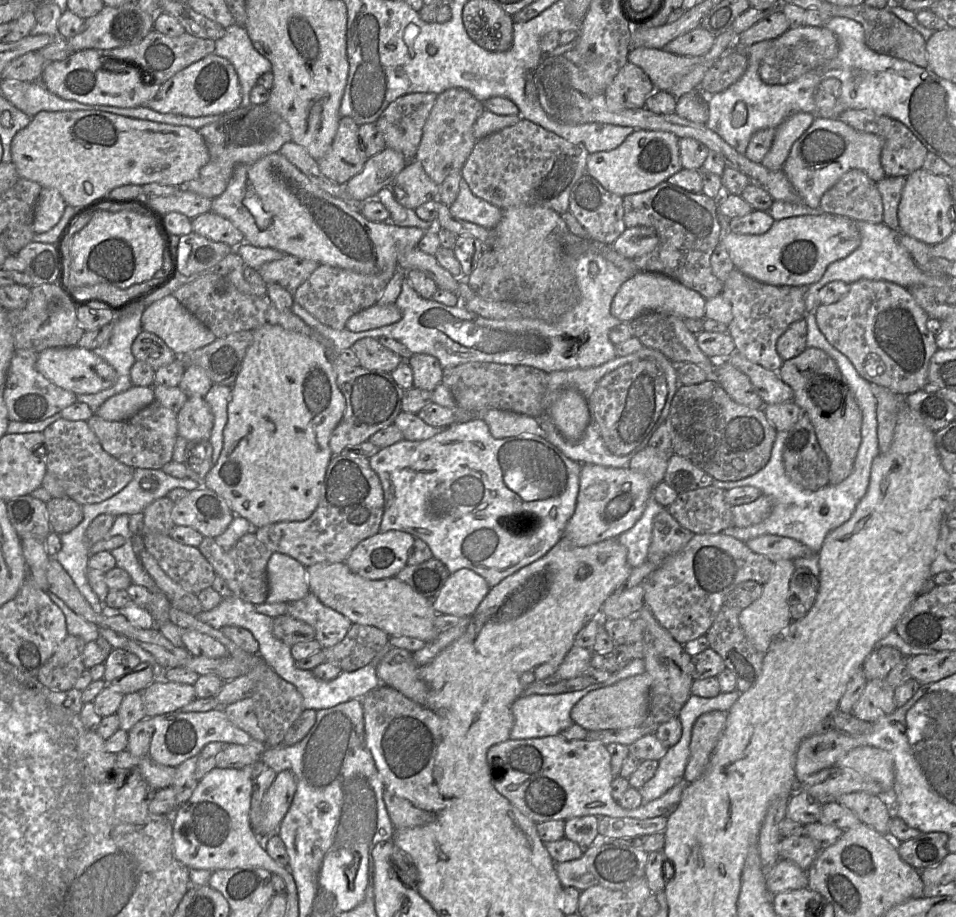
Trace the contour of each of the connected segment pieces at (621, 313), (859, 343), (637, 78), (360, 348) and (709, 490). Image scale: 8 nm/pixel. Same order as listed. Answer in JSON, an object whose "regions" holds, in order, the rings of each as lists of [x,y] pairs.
{"regions":[[[[638,272],[621,285],[613,298],[610,312],[622,323],[629,323],[642,313],[650,311],[666,313],[682,319],[704,319],[706,301],[695,290],[664,274]]],[[[861,279],[850,284],[847,293],[840,300],[820,304],[813,312],[817,326],[827,341],[844,354],[858,374],[872,386],[885,387],[893,393],[906,396],[923,390],[928,383],[928,366],[938,347],[935,335],[926,326],[929,316],[907,288],[884,280]]],[[[628,62],[604,94],[611,110],[622,110],[644,108],[646,99],[655,91],[648,75],[639,66]]],[[[366,337],[357,340],[351,347],[359,360],[359,366],[385,372],[392,372],[405,361],[398,354],[387,349],[376,338]]],[[[714,486],[678,493],[667,510],[693,534],[715,534],[733,526],[725,490]]]]}

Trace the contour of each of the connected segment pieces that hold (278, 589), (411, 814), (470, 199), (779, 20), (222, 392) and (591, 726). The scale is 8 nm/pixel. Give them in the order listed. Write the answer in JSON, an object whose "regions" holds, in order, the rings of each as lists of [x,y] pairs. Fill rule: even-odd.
{"regions":[[[[272,553],[267,563],[267,577],[266,603],[291,603],[309,593],[307,567],[285,554]]],[[[384,791],[383,799],[396,830],[422,826],[431,822],[435,817],[435,813],[418,809],[408,800],[400,798],[390,791]]],[[[463,179],[459,185],[459,193],[449,207],[450,213],[458,219],[492,229],[502,218],[503,210],[477,197]]],[[[776,11],[739,34],[739,46],[749,47],[765,40],[774,40],[790,29],[782,11]]],[[[213,384],[205,396],[205,400],[214,416],[214,423],[210,437],[210,443],[213,447],[213,465],[219,459],[223,449],[223,431],[228,419],[227,408],[231,398],[231,390],[232,388],[229,386]]],[[[645,672],[588,693],[571,709],[570,716],[573,724],[581,726],[587,732],[621,730],[641,726],[648,715],[651,684],[652,678]]]]}

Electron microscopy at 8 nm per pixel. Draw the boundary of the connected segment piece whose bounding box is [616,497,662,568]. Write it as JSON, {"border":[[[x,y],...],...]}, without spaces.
{"border":[[[650,497],[638,521],[616,538],[627,549],[627,562],[632,568],[647,560],[653,520],[661,508],[655,499]]]}

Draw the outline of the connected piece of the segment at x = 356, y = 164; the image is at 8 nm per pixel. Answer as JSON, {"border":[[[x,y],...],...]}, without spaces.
{"border":[[[341,117],[327,154],[318,160],[321,173],[337,184],[346,184],[360,173],[368,160],[358,137],[359,125],[350,117]]]}

